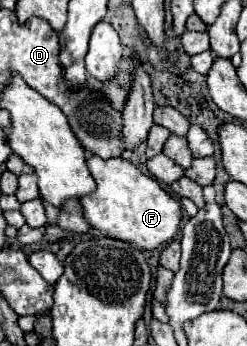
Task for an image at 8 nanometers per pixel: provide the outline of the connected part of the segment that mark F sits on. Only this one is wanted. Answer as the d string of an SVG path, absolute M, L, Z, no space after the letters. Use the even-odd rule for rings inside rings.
M92 156L88 160L92 178L96 180L96 194L82 198L86 220L92 228L100 230L108 238L136 244L140 250L156 250L174 240L182 222L182 206L172 198L156 178L146 176L126 158L102 160Z

